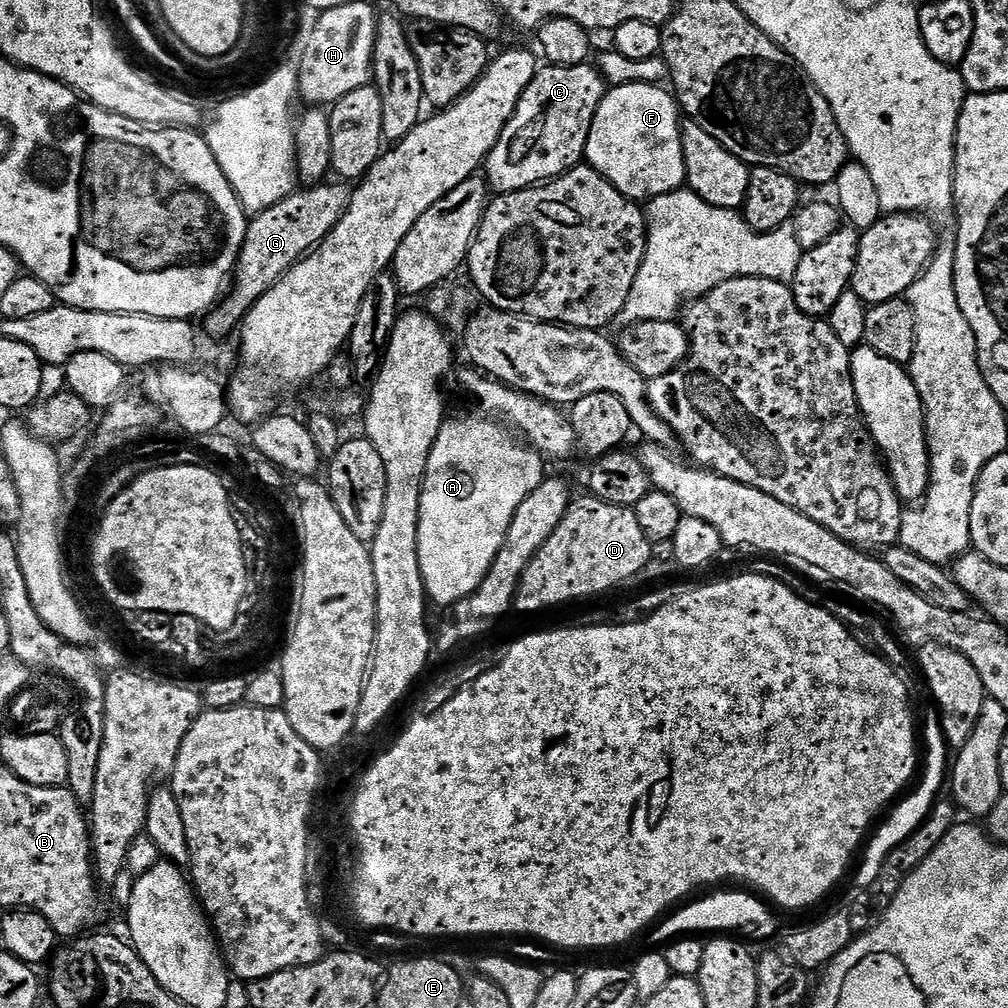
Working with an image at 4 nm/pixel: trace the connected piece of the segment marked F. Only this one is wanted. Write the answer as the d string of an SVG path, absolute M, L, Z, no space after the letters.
M658 84L609 87L594 114L584 160L628 200L647 202L662 194L681 191L686 184L681 123L680 105L667 87Z

